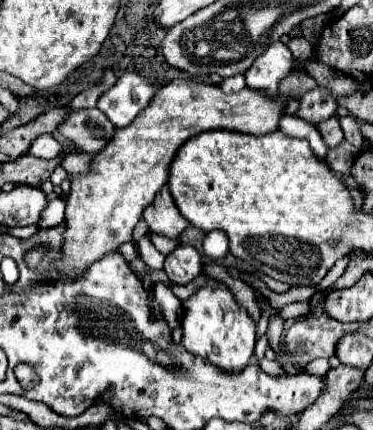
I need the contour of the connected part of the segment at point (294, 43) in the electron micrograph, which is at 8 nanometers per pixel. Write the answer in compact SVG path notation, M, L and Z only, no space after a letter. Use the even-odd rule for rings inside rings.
M303 37L293 38L287 46L289 46L289 50L293 52L295 58L308 59L312 56L313 49L310 48L310 44Z

